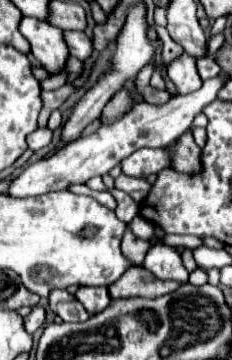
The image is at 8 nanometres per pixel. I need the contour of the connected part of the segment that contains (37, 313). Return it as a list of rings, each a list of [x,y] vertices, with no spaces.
[[[34,306],[32,308],[32,312],[24,318],[24,328],[26,328],[26,332],[30,332],[30,334],[34,334],[42,324],[44,324],[44,318],[46,318],[46,312],[44,312],[44,308],[40,308],[40,306]]]

